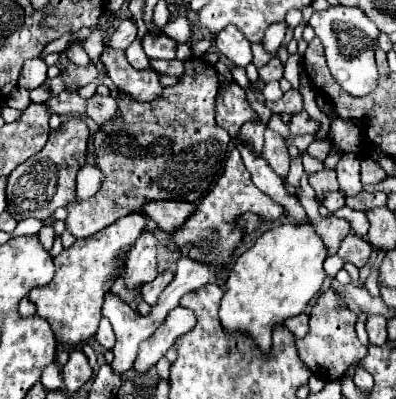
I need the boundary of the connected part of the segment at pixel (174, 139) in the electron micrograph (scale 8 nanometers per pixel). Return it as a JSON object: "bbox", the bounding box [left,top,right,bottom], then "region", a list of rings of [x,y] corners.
{"bbox":[66,58,230,238],"region":[[[188,58],[186,72],[176,86],[164,88],[160,98],[152,102],[136,102],[128,100],[122,94],[116,98],[120,112],[114,120],[102,126],[94,134],[94,152],[96,166],[104,172],[104,182],[98,194],[86,202],[78,202],[78,206],[68,206],[66,228],[76,238],[88,238],[118,218],[124,218],[132,212],[142,212],[146,202],[154,200],[184,200],[184,202],[200,202],[218,182],[220,170],[224,166],[228,154],[230,134],[222,130],[214,120],[214,98],[218,94],[218,74],[214,74],[214,66],[204,58]]]}

